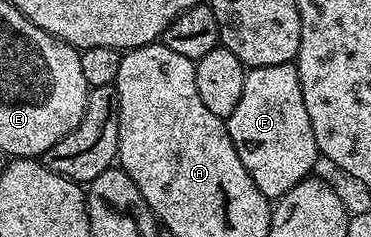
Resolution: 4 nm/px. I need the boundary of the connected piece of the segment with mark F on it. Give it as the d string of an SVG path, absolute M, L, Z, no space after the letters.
M293 63L249 69L244 78L244 94L240 94L240 102L236 102L236 110L232 110L232 114L225 117L225 122L228 134L232 138L232 146L236 146L236 154L240 154L240 162L244 162L248 174L252 174L252 182L256 182L260 194L264 194L266 199L271 202L277 200L279 196L288 194L288 190L292 190L301 180L307 179L313 173L310 171L313 170L314 163L320 160L320 153L316 146L316 134L312 130L312 122L308 118L308 110L304 107L304 94L300 86L300 74Z

